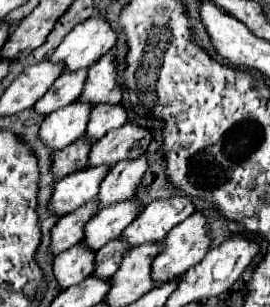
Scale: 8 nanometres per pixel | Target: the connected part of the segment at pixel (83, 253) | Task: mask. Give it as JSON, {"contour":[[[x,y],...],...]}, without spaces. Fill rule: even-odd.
{"contour":[[[83,242],[57,254],[53,262],[53,272],[61,288],[69,288],[85,280],[85,276],[91,276],[93,270],[95,270],[95,250],[91,250]]]}

